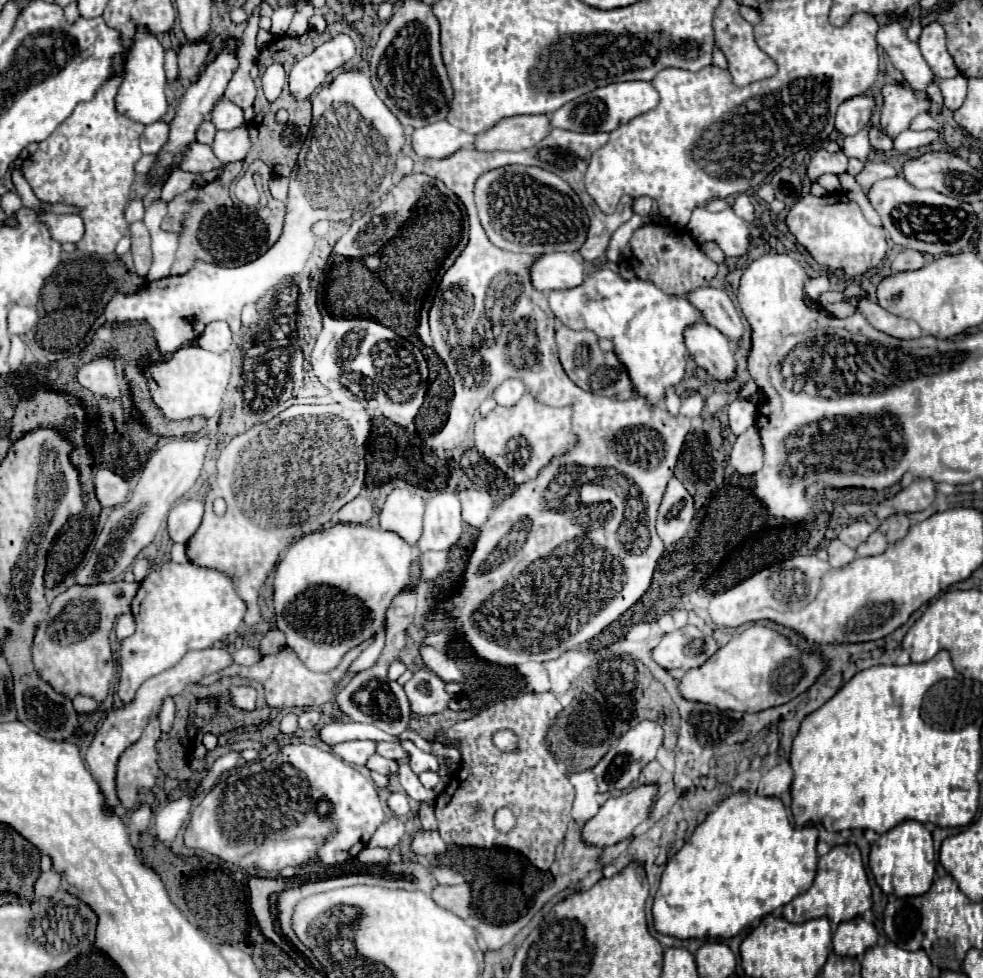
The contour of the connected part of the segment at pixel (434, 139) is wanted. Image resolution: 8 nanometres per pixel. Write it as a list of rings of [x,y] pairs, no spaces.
[[[442,120],[424,128],[414,130],[412,134],[412,148],[420,158],[448,158],[456,150],[464,146],[472,146],[474,136],[466,134],[464,130],[452,126],[450,122]]]

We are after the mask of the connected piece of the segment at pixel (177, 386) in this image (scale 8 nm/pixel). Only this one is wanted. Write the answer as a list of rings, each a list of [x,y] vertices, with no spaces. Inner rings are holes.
[[[186,346],[186,348],[180,348],[168,362],[148,364],[144,374],[150,384],[152,400],[166,414],[166,418],[186,420],[192,416],[212,418],[220,414],[226,386],[232,374],[230,368],[232,368],[232,356],[228,352],[214,354],[200,346]]]

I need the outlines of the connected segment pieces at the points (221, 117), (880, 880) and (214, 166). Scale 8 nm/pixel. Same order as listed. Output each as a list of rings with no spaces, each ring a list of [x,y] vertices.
[[[222,98],[212,110],[212,124],[216,130],[234,130],[244,124],[244,114],[234,102]]]
[[[914,820],[898,824],[896,828],[888,830],[872,844],[868,866],[874,874],[876,884],[880,886],[884,894],[894,894],[898,898],[926,894],[928,888],[932,886],[934,872],[936,872],[934,846],[932,846],[930,832],[924,828],[924,824]]]
[[[198,142],[188,146],[182,166],[180,166],[180,170],[192,172],[192,174],[204,174],[210,170],[222,170],[222,168],[224,168],[224,164],[212,154],[212,148],[198,144]]]

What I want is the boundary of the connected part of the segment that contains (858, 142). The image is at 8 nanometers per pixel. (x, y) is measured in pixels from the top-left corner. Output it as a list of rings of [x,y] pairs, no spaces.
[[[868,124],[864,130],[860,130],[860,134],[844,138],[842,152],[848,158],[860,158],[862,162],[866,162],[866,158],[868,158],[868,154],[870,154],[870,140],[868,140],[870,128],[872,128],[872,126]]]

